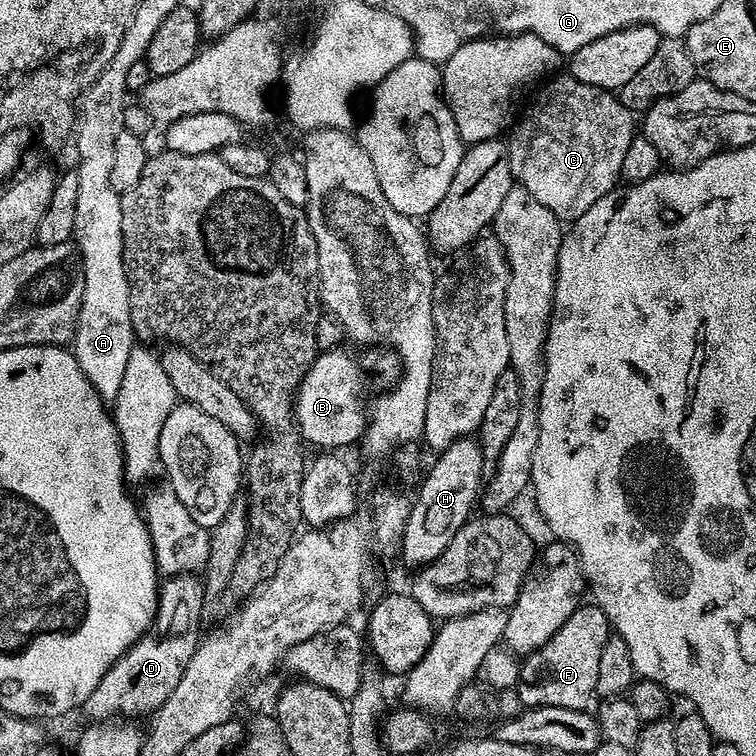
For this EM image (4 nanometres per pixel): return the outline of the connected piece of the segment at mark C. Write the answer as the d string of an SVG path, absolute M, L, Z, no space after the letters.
M567 74L560 75L543 85L545 88L540 92L540 100L534 101L525 110L520 125L507 133L506 143L513 181L538 198L538 202L542 202L542 206L546 206L546 210L554 213L561 222L571 222L590 210L598 198L617 187L621 179L622 160L634 137L634 116L626 106L622 106L619 98L608 100L607 91L586 86L586 82L578 82Z

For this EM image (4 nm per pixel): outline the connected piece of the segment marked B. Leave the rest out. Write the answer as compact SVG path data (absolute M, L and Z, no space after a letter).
M344 346L321 351L310 370L306 370L294 397L294 419L301 437L309 445L312 443L314 447L322 448L318 450L338 450L334 448L344 448L355 440L357 443L366 427L364 391L368 388L368 372L376 376L389 372L392 378L396 378L402 371L399 356L392 354L389 357L387 364L376 356L368 356L364 360L364 369L359 358L347 352Z

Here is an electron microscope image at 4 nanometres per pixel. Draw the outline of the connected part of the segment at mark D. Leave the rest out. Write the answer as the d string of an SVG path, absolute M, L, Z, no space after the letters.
M185 574L167 577L161 583L156 598L156 619L152 621L147 632L139 636L131 648L116 659L114 666L110 666L110 670L106 670L106 674L102 674L102 682L98 682L94 694L90 694L90 698L86 698L86 702L80 705L79 715L84 715L85 721L88 722L111 722L120 717L138 718L136 716L142 712L155 713L156 709L162 706L162 702L166 702L166 698L170 698L170 694L174 694L174 686L178 686L178 682L182 682L182 674L186 670L190 658L194 658L196 645L202 639L200 615L204 612L204 606L206 606L204 586L199 575Z

